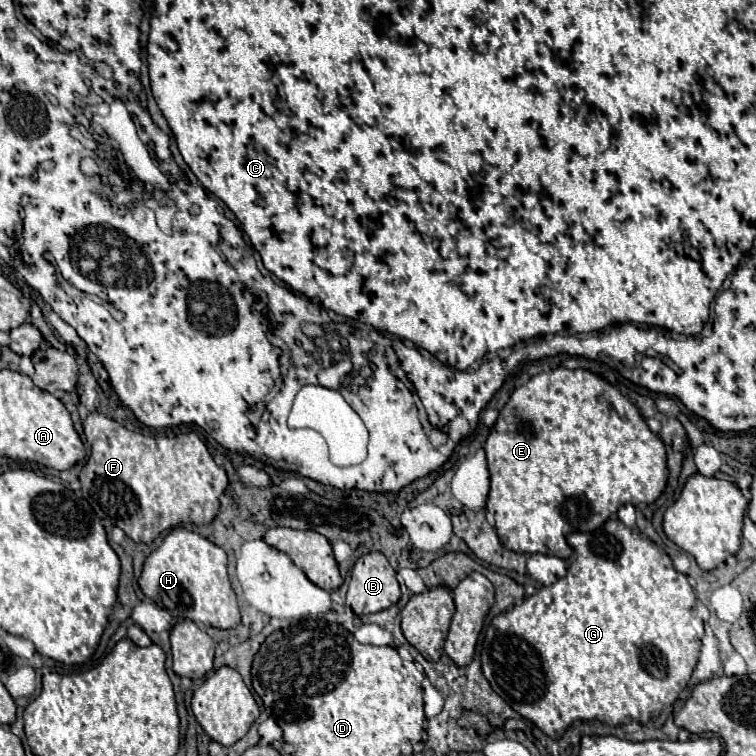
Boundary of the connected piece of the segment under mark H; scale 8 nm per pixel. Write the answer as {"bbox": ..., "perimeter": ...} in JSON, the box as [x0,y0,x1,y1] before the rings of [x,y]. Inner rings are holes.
{"bbox":[141,526,241,628],"perimeter":[[[183,526],[173,528],[143,564],[141,592],[175,618],[189,618],[215,628],[235,628],[241,622],[237,596],[227,576],[227,554],[217,544]]]}

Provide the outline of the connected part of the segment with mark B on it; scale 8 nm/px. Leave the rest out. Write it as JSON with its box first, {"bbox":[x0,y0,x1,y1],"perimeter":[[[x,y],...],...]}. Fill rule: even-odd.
{"bbox":[347,552,401,616],"perimeter":[[[369,552],[355,562],[347,590],[347,604],[357,616],[385,610],[399,598],[401,590],[395,570],[381,552]]]}

